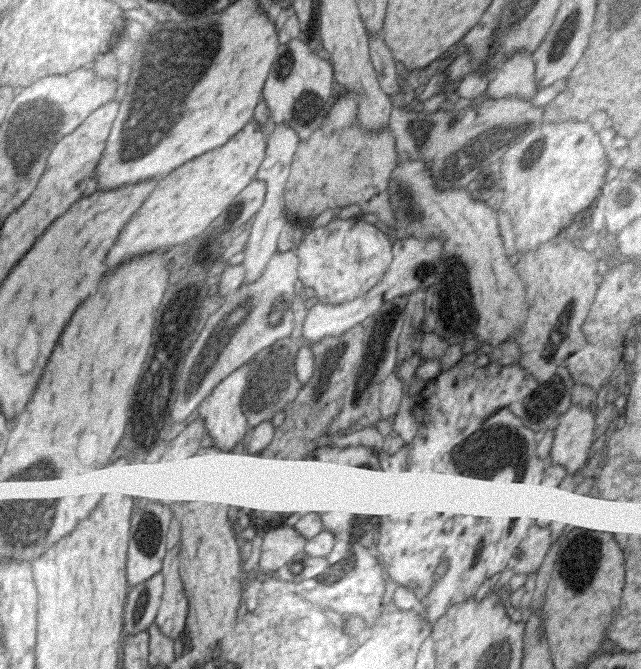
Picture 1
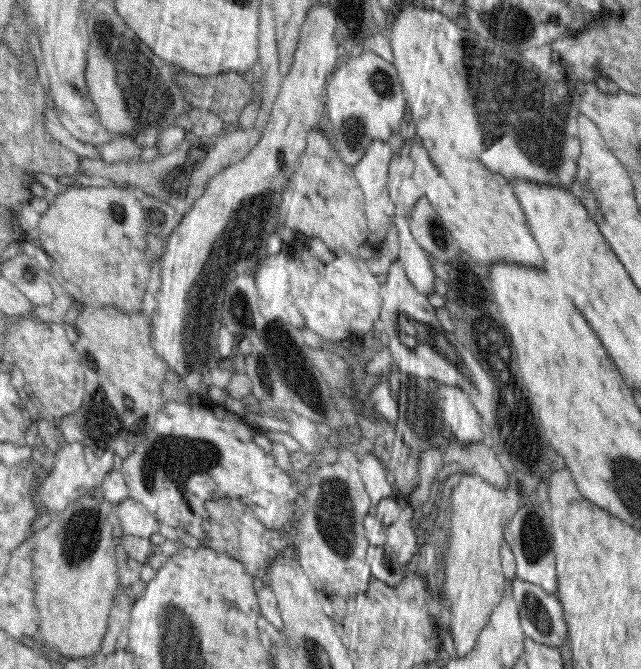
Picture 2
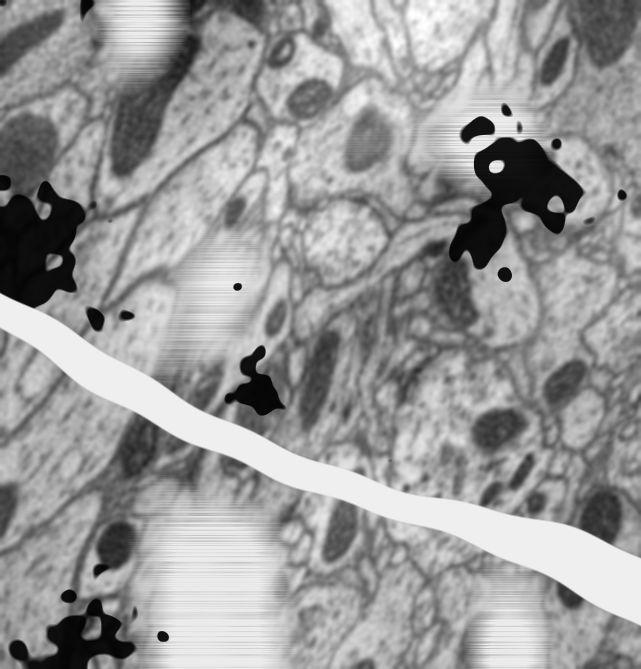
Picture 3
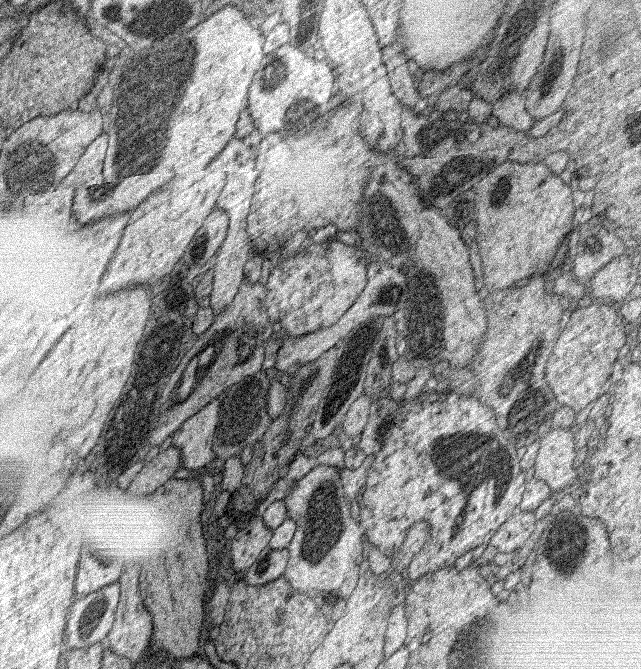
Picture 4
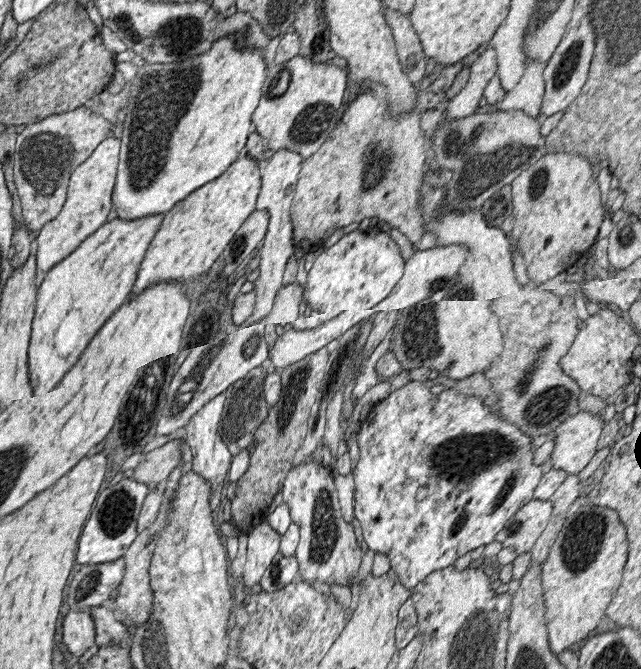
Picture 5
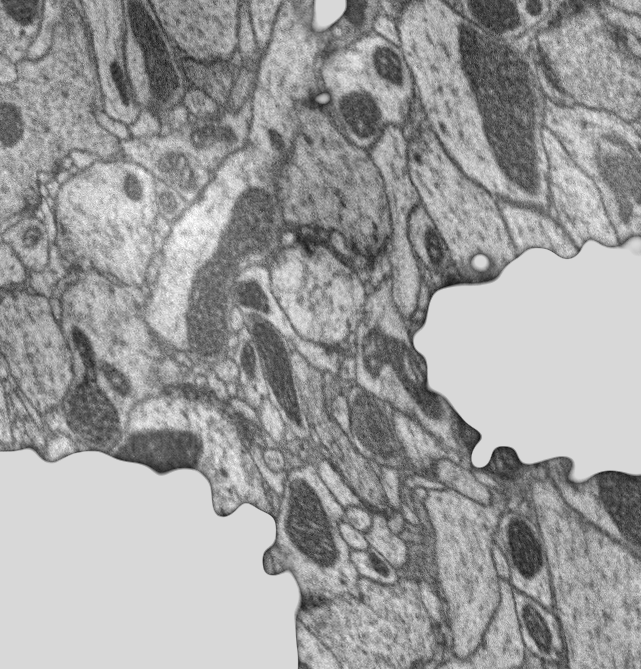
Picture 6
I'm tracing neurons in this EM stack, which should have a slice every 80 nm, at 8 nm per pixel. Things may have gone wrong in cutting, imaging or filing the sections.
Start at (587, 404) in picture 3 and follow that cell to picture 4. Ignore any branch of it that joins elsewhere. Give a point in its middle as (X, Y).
(554, 464)

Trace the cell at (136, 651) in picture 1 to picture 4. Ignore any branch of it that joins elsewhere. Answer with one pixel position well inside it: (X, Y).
(85, 663)

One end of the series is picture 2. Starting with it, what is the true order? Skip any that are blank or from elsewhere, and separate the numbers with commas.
2, 6, 4, 1, 5, 3

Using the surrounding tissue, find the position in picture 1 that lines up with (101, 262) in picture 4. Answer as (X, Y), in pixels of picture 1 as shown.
(115, 224)

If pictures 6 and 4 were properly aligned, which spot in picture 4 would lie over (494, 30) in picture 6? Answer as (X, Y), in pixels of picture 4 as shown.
(152, 41)

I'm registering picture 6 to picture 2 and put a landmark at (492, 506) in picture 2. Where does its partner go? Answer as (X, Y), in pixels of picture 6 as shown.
(478, 518)

